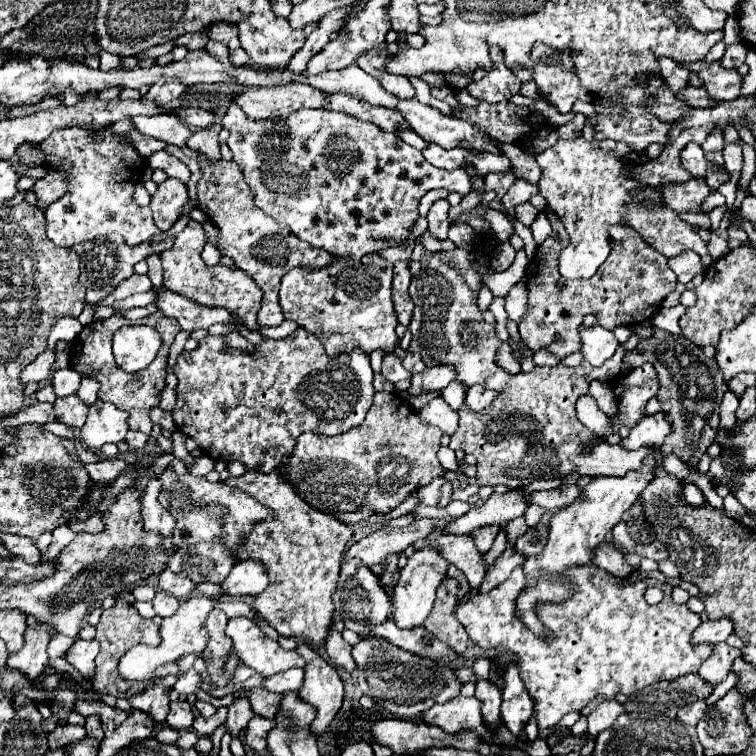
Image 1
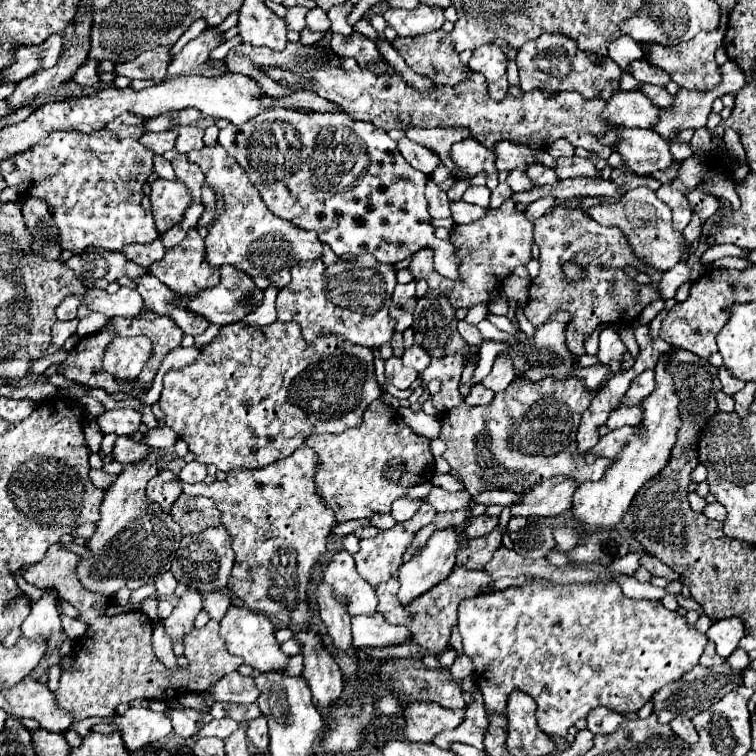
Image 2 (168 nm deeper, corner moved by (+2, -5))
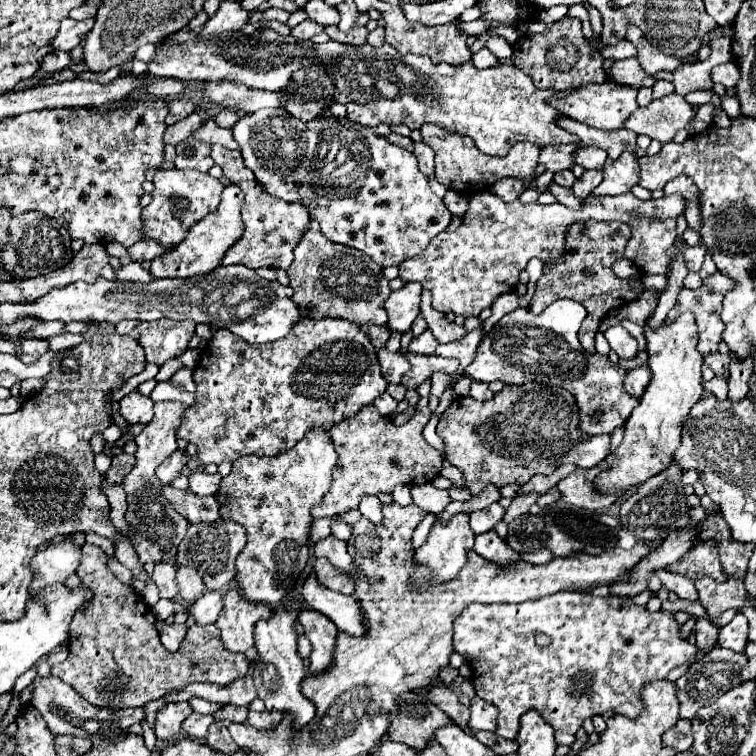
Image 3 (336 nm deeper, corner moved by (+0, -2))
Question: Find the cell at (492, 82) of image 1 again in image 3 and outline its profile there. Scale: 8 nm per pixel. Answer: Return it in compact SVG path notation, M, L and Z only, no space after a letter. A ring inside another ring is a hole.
M482 48L480 52L472 54L472 64L476 68L490 68L490 66L496 66L498 64L498 58L488 48Z

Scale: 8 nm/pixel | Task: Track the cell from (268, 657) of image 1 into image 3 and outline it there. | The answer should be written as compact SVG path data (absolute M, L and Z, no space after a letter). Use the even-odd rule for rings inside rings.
M228 590L224 594L224 608L216 620L222 642L232 652L242 652L248 660L256 660L254 648L254 622L268 620L272 608L258 602L246 602L238 590Z

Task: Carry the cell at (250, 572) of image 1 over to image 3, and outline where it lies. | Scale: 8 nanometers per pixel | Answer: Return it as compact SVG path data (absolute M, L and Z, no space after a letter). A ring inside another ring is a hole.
M206 592L204 596L200 596L194 604L190 604L188 612L194 616L198 626L206 626L206 624L214 624L218 614L222 612L222 594L220 592Z

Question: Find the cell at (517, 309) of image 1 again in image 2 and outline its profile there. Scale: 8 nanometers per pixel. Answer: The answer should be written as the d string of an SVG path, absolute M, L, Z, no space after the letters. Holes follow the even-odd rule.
M488 315L488 319L494 323L494 325L501 331L507 332L508 334L515 335L515 328L513 327L510 319L506 316Z

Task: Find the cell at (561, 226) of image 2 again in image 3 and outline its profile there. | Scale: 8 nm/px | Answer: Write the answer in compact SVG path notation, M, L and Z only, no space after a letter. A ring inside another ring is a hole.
M622 222L574 224L566 234L566 256L560 262L556 262L554 266L546 266L544 274L536 282L536 292L534 292L534 298L530 302L530 310L534 314L542 314L550 302L570 298L570 296L574 296L570 300L580 302L588 310L588 314L586 314L586 318L578 330L580 344L584 346L584 350L588 354L596 354L594 336L600 328L602 318L612 308L622 308L640 294L640 288L632 288L628 282L620 280L612 272L612 264L624 256L626 238L630 238L630 234L632 234L630 226L626 226Z

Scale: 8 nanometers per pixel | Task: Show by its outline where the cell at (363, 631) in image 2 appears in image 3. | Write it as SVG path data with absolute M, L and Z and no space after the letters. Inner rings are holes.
M314 572L308 574L308 578L302 586L302 596L310 608L328 616L338 626L338 630L344 630L352 636L362 636L366 632L366 628L362 624L360 604L350 596L342 596L338 592L328 590L326 586L322 586Z

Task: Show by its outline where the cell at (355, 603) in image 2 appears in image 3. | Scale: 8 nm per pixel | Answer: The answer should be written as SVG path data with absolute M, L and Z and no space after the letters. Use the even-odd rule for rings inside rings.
M332 534L326 536L326 538L322 538L322 540L318 540L318 542L314 544L314 554L316 554L318 558L320 558L320 556L328 558L330 562L334 562L334 566L336 566L338 570L342 570L342 572L346 572L346 574L348 574L350 570L354 570L354 562L352 562L352 556L350 556L348 550L346 550L346 542L334 538Z

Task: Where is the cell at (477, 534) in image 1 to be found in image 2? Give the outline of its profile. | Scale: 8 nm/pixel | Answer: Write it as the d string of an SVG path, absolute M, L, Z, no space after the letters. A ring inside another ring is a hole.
M480 515L476 519L472 519L472 523L466 529L466 537L474 539L474 537L484 537L488 533L494 531L494 527L498 525L498 517L488 517L488 515Z

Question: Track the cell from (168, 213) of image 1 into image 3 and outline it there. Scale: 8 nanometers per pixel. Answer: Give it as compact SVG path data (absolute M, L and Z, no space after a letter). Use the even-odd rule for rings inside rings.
M158 170L152 182L156 186L152 202L142 208L142 240L156 240L166 250L178 246L178 242L186 238L190 226L218 208L224 190L220 180L198 170Z

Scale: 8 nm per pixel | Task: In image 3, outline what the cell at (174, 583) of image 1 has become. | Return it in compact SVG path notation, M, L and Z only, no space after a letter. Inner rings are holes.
M164 562L156 564L152 578L160 590L160 598L172 600L178 594L178 586L176 586L174 576L176 576L176 568L172 564L164 564Z

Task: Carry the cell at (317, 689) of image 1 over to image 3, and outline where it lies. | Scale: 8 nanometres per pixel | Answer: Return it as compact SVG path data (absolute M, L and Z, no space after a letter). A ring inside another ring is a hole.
M302 610L298 616L298 622L304 626L304 634L312 644L310 674L320 674L332 662L338 628L334 626L334 622L330 622L330 618L326 618L324 614L318 614L316 610Z

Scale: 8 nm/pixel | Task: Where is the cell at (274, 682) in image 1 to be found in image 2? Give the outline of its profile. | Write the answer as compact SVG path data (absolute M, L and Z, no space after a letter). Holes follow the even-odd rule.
M228 673L222 677L212 689L214 701L228 701L228 703L254 703L260 695L260 689L254 683L254 677L244 677L240 673Z

